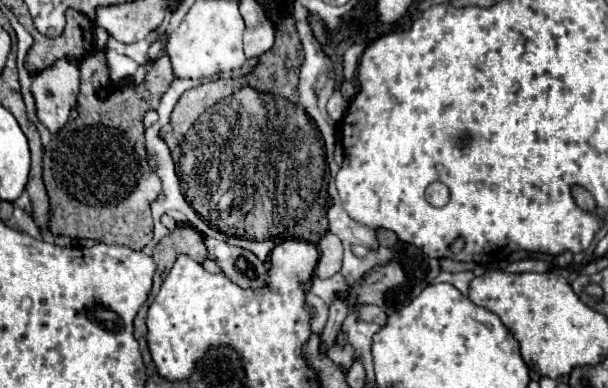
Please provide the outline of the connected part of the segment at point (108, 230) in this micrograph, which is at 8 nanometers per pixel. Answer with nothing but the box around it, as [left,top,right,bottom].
[44,56,172,250]

